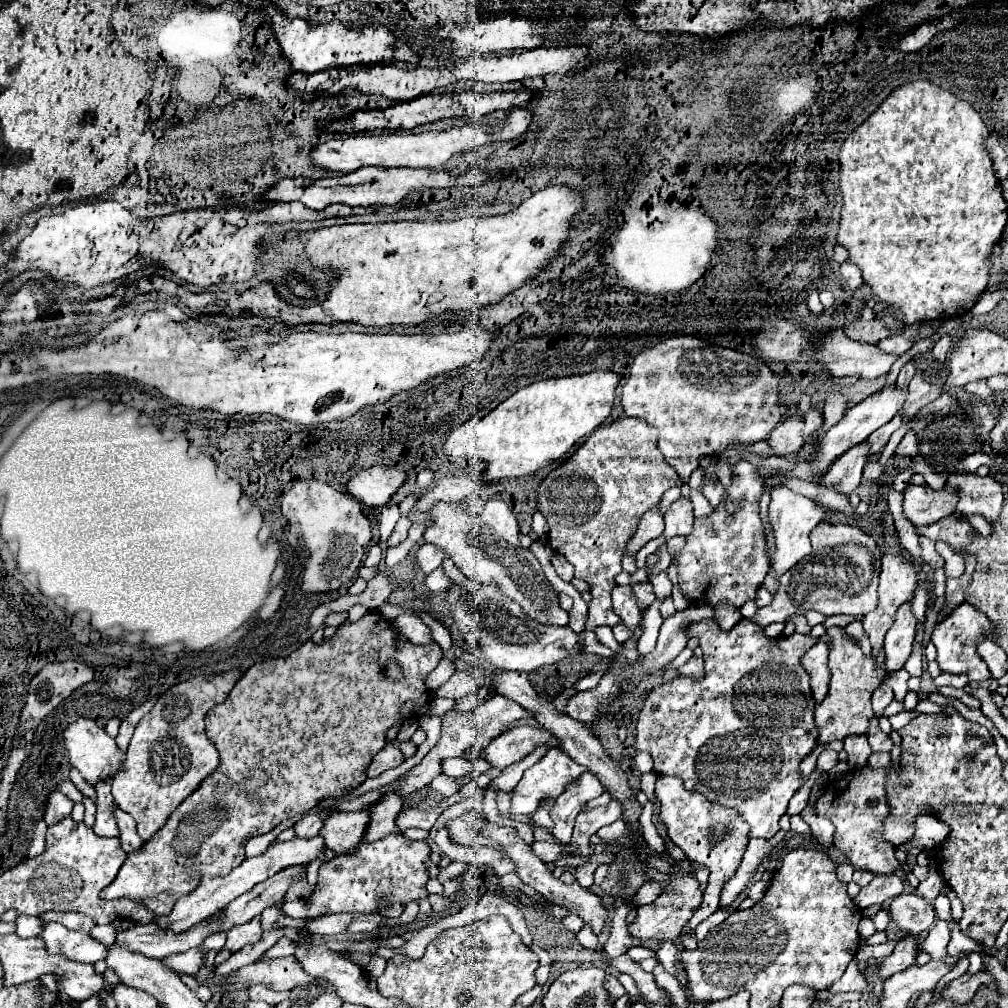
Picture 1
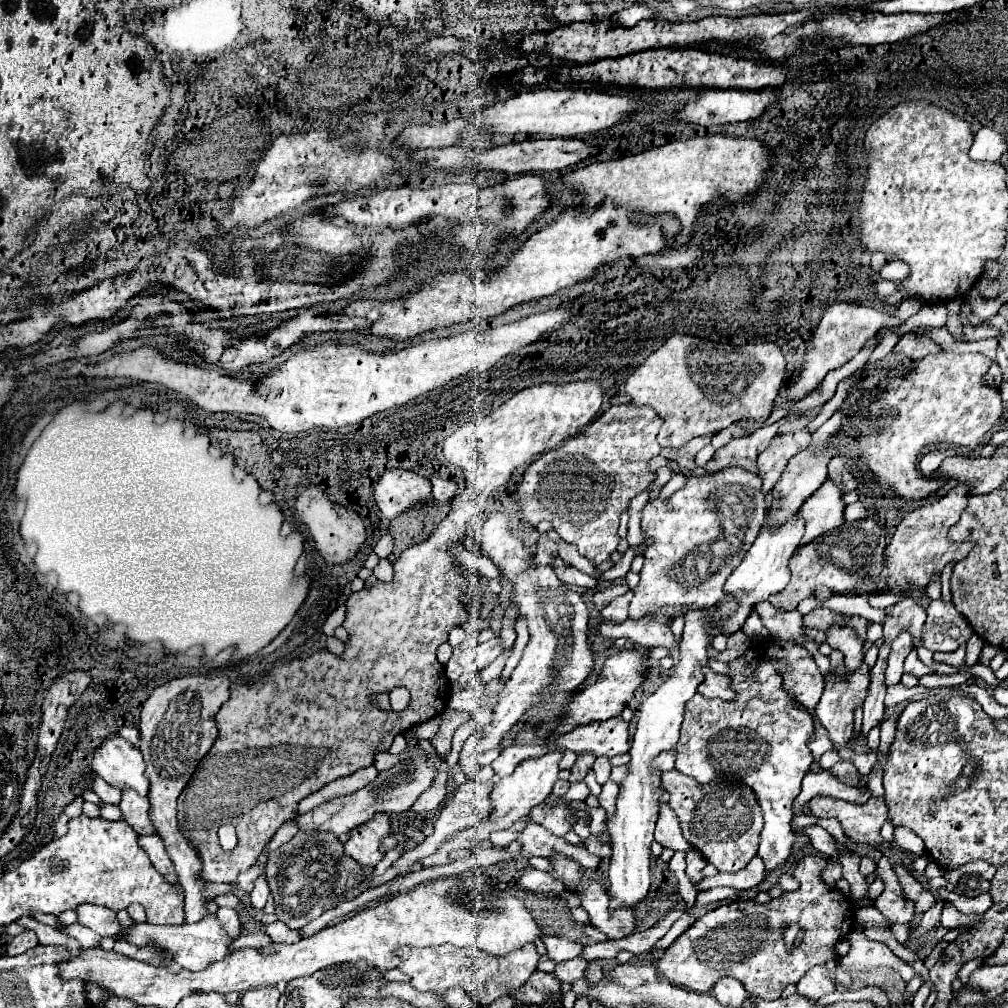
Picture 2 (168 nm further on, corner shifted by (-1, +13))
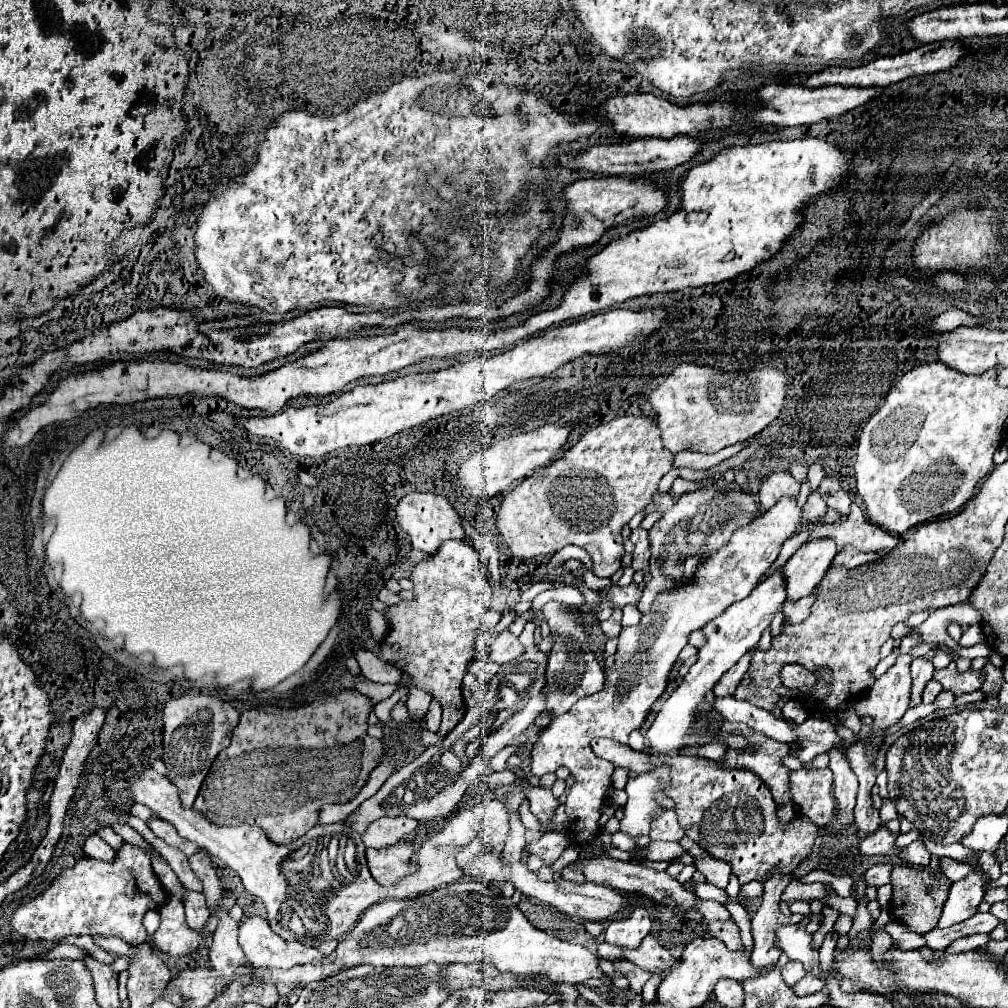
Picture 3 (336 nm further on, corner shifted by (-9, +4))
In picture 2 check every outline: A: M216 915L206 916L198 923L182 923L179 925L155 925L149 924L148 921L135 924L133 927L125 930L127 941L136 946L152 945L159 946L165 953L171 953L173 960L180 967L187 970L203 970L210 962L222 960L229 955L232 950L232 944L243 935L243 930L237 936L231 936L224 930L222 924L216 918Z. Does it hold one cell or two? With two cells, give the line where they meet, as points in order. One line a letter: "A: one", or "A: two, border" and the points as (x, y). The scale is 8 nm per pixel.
A: one

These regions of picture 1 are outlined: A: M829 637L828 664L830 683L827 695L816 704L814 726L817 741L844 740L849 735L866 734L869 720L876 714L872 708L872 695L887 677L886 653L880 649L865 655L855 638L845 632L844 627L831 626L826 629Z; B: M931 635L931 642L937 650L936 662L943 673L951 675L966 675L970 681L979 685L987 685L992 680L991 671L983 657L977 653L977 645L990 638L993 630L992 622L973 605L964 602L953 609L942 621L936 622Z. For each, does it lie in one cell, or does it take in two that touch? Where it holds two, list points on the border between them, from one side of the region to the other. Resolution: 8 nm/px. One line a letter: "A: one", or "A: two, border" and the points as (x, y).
A: one
B: one

